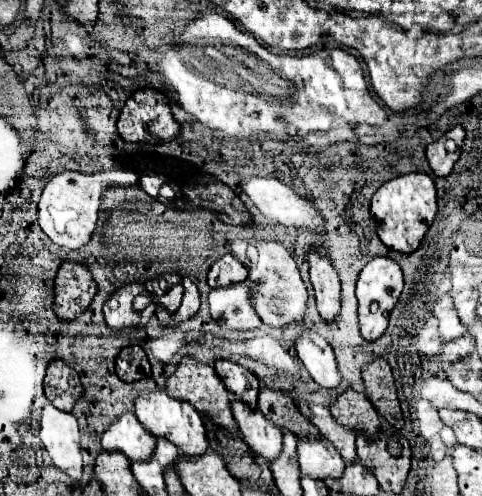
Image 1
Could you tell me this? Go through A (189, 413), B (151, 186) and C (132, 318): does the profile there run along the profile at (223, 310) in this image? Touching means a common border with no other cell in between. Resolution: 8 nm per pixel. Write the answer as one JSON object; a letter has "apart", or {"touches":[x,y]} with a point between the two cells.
{"A":"apart","B":"apart","C":"apart"}

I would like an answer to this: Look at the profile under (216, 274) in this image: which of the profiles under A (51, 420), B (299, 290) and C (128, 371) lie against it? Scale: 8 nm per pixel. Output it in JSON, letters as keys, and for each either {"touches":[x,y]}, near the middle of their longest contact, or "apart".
{"A":"apart","B":{"touches":[241,263]},"C":"apart"}

